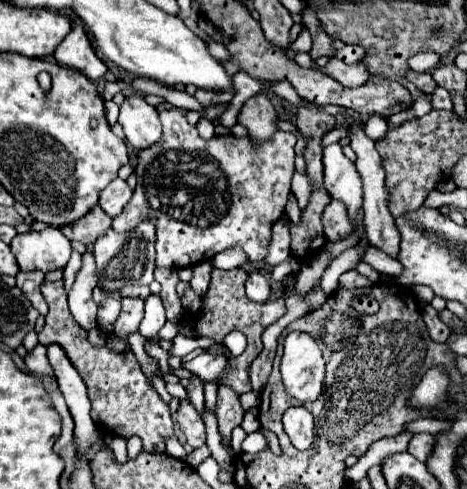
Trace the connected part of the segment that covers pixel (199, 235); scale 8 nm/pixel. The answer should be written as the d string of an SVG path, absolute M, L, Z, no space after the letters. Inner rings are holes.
M162 110L160 112L160 118L162 118L162 126L164 126L164 136L138 152L138 162L134 166L134 172L138 176L138 184L132 192L132 198L130 202L124 206L124 210L112 218L112 228L116 232L126 232L130 228L136 228L138 222L142 220L150 220L158 226L158 232L156 232L156 264L158 266L166 266L166 268L186 268L186 266L194 266L198 262L204 262L204 260L212 260L212 256L216 256L218 252L222 250L228 250L228 248L242 248L244 254L248 256L250 262L258 262L266 256L266 248L268 248L268 242L270 242L270 232L272 232L272 226L274 222L284 214L284 204L288 200L288 190L290 190L290 180L292 180L292 170L294 170L294 144L296 144L296 136L292 132L274 132L268 140L262 140L262 142L254 142L250 136L246 138L236 138L232 134L226 134L226 136L214 136L210 140L204 140L200 138L196 126L190 126L186 116L184 116L184 110ZM204 208L216 208L216 224L212 222L210 226L206 228L200 228L200 222L202 222L202 216L204 216Z

